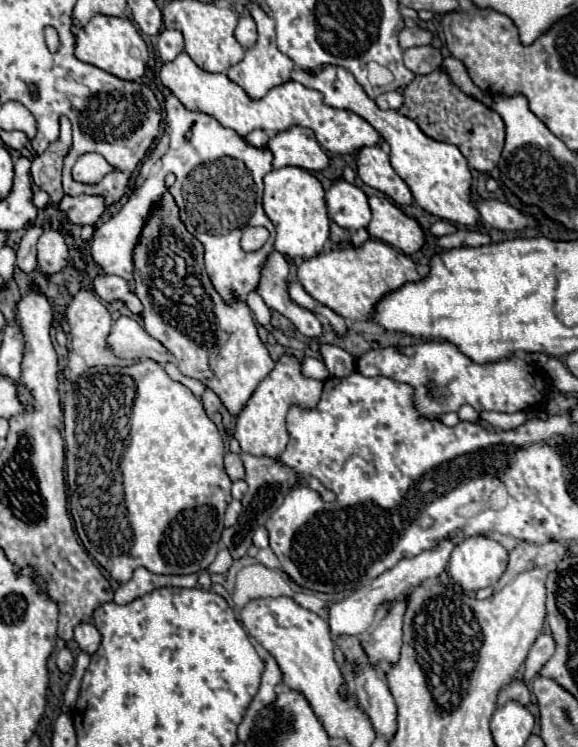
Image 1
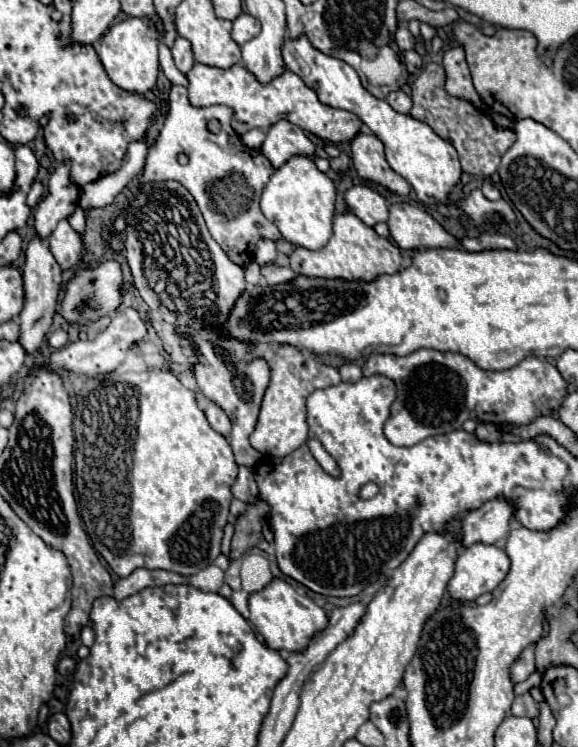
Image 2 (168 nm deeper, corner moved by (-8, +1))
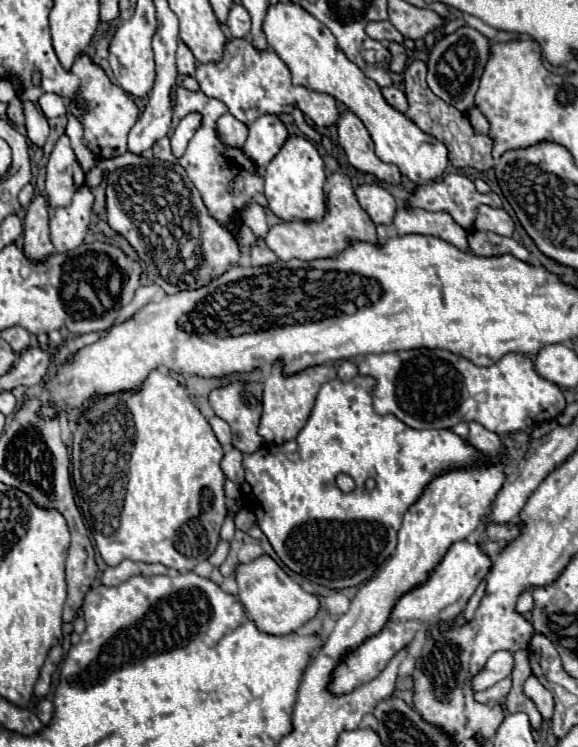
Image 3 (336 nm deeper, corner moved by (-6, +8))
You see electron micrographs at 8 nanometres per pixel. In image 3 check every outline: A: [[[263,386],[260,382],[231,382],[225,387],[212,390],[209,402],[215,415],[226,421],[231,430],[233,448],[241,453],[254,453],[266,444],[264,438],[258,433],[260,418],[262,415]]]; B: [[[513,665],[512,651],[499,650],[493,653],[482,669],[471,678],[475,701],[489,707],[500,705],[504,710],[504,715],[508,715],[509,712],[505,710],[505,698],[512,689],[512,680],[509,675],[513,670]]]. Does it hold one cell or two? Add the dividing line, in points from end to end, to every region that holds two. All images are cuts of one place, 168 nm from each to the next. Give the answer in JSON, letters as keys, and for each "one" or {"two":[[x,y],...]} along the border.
{"A":"one","B":{"two":[[508,677],[502,678],[483,690],[473,692]]}}

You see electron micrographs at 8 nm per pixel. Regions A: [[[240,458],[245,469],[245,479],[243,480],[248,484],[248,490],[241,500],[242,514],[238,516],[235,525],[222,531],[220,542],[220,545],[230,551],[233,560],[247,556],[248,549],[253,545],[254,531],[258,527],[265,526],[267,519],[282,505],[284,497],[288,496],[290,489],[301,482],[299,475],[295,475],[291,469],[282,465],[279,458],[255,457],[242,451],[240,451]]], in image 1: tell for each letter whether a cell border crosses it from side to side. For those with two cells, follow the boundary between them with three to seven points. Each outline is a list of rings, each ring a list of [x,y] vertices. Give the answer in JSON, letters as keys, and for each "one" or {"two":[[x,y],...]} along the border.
{"A":"one"}

